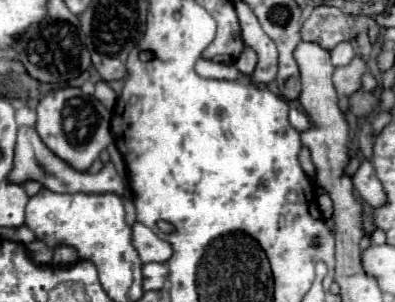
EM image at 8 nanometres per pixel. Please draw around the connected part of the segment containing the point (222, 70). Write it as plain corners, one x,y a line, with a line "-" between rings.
201,59
197,61
197,73
207,79
229,79
229,81
243,79
235,65
201,65

